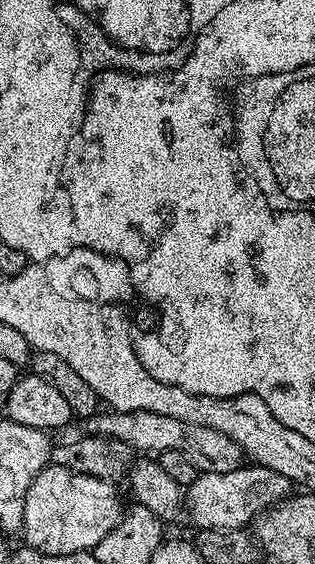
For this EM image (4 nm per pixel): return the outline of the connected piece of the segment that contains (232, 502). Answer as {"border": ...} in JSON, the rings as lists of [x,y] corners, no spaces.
{"border":[[[243,465],[231,473],[198,474],[197,480],[185,491],[184,510],[189,511],[189,519],[194,528],[223,529],[224,531],[240,531],[248,528],[258,515],[278,506],[290,498],[291,484],[287,477],[275,473],[266,467]]]}

